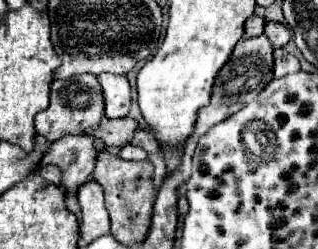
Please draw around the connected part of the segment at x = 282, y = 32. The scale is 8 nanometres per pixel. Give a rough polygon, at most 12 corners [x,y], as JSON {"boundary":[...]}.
{"boundary":[[265,24],[265,36],[273,48],[285,48],[291,38],[287,26]]}

